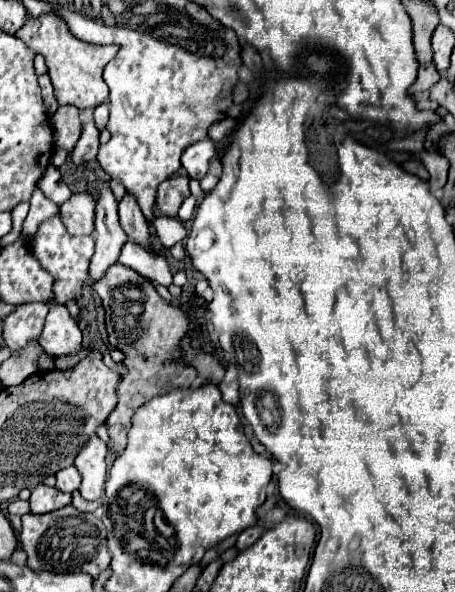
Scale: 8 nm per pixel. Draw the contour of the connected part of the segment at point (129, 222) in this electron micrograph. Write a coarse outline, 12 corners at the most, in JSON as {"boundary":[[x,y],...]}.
{"boundary":[[132,193],[120,201],[120,225],[150,249],[148,225]]}

